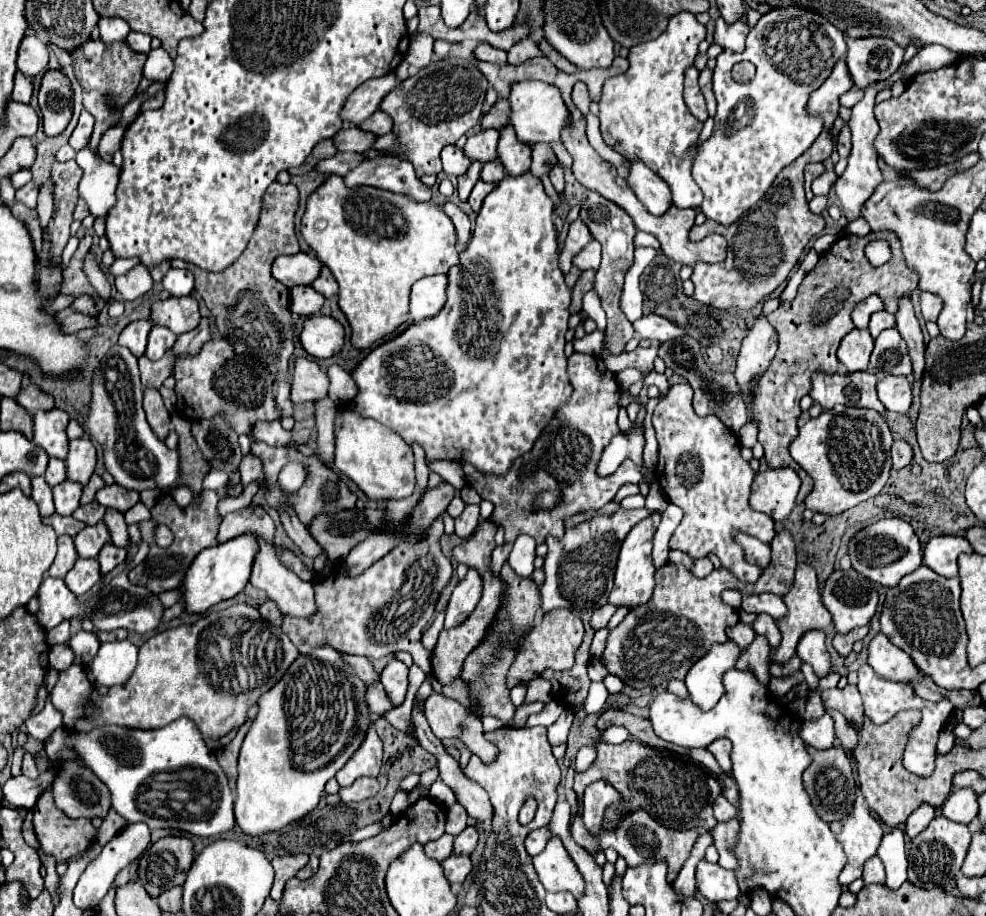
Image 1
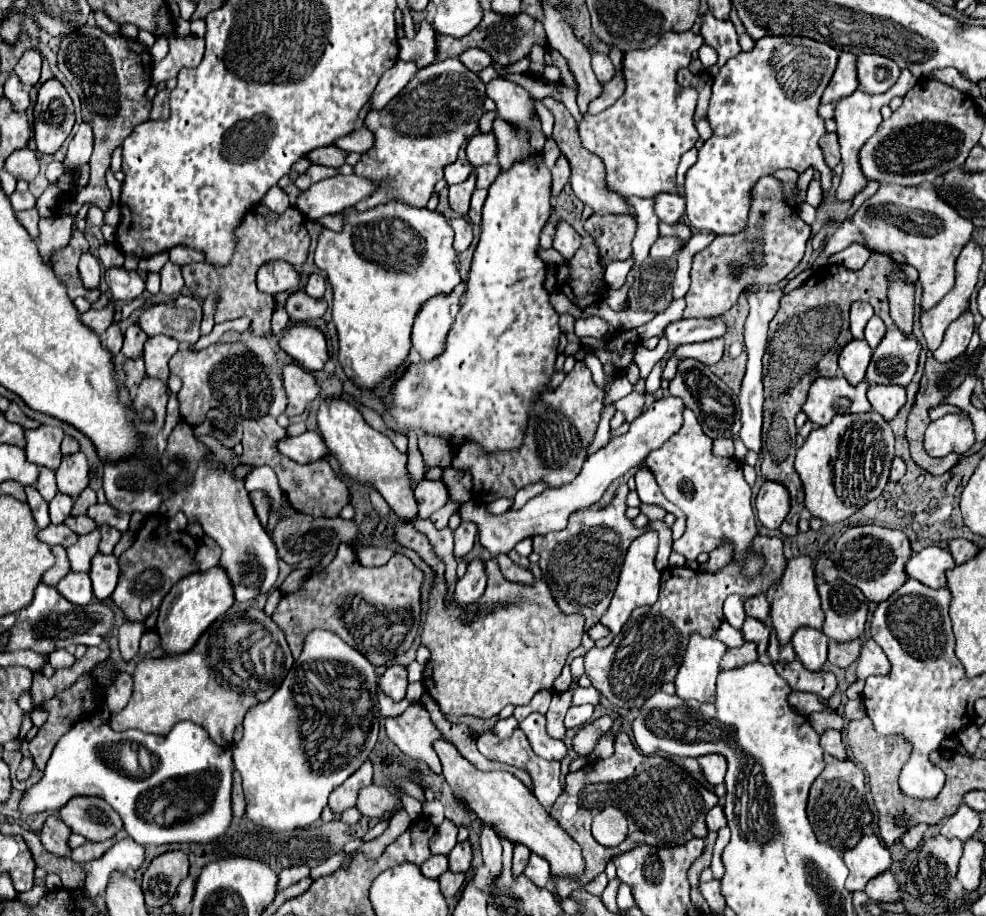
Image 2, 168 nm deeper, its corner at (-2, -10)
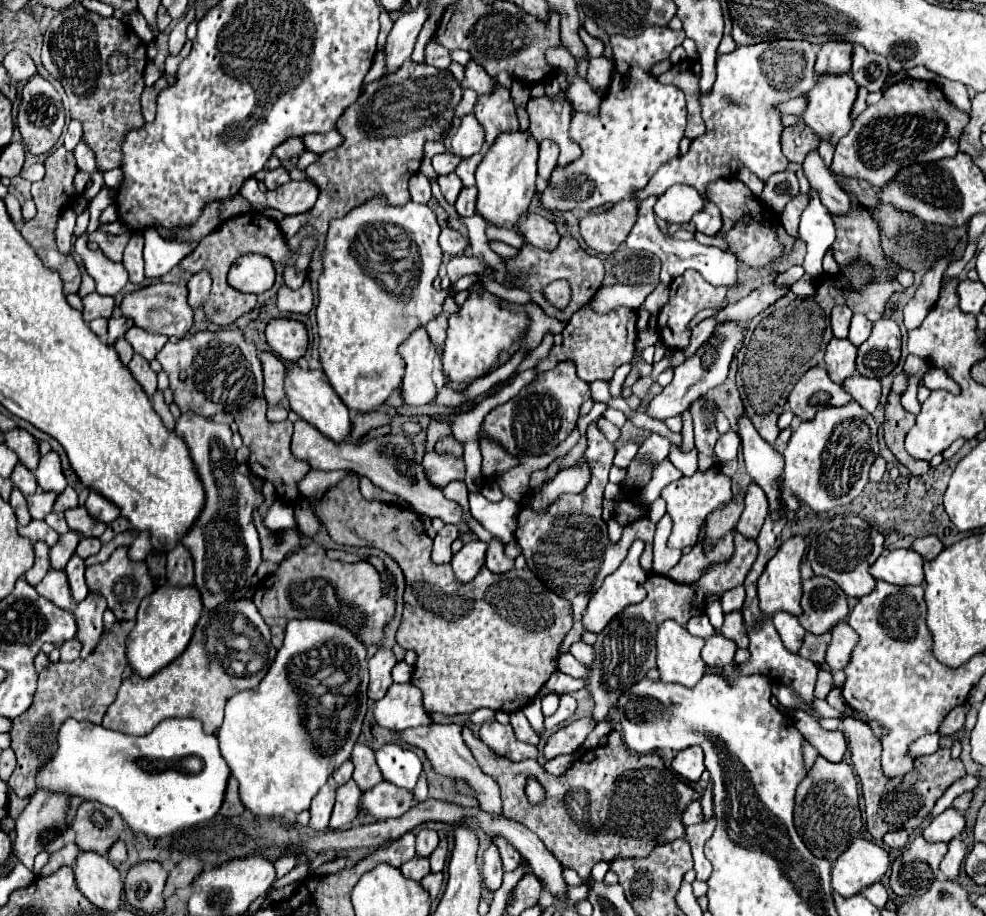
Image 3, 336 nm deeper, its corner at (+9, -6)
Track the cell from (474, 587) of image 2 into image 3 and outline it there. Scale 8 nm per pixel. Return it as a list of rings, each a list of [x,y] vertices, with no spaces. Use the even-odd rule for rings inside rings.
[[[472,540],[472,542],[466,542],[458,554],[454,554],[452,568],[460,582],[470,582],[480,572],[480,568],[484,566],[486,548],[488,548],[486,542]]]

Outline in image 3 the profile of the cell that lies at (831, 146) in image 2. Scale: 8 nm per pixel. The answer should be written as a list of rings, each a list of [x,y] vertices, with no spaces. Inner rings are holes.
[[[798,122],[798,124],[794,124],[794,126],[784,128],[782,138],[780,138],[780,144],[782,144],[782,154],[784,154],[790,162],[802,164],[802,162],[804,162],[804,156],[806,156],[810,150],[818,148],[820,136],[814,134],[804,122]]]

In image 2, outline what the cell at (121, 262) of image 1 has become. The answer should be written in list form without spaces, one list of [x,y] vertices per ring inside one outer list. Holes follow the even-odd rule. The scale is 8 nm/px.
[[[161,252],[161,254],[149,256],[149,258],[141,258],[137,268],[139,268],[141,272],[159,272],[159,270],[165,266],[167,260],[169,260],[169,254],[167,254],[167,252]]]

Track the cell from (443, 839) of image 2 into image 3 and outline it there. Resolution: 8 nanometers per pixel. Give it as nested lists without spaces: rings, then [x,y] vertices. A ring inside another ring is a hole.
[[[422,830],[416,836],[416,856],[430,856],[438,844],[438,834],[434,830]]]

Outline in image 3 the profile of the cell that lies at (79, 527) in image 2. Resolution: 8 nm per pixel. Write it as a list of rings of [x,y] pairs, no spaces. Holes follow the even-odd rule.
[[[50,512],[50,514],[44,518],[44,522],[46,522],[52,530],[56,530],[58,534],[64,534],[64,532],[70,530],[68,524],[64,524],[64,514],[60,514],[60,512]]]

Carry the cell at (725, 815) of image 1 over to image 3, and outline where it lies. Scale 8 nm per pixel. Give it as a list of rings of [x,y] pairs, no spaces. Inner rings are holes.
[[[694,800],[694,802],[688,804],[688,808],[684,810],[684,814],[682,814],[682,824],[684,824],[684,826],[692,826],[692,824],[698,824],[698,822],[702,822],[702,820],[704,820],[704,816],[702,816],[700,802]]]

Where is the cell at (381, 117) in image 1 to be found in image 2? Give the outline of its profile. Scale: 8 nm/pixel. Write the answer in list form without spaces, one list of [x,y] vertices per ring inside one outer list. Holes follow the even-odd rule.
[[[365,126],[359,130],[353,130],[349,136],[343,136],[343,140],[337,140],[335,146],[343,148],[345,152],[367,152],[375,144],[375,136]]]

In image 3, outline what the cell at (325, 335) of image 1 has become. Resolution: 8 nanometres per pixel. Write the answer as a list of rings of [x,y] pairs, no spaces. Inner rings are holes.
[[[274,318],[264,328],[266,342],[274,354],[286,362],[296,362],[304,356],[308,334],[302,322],[290,318]]]

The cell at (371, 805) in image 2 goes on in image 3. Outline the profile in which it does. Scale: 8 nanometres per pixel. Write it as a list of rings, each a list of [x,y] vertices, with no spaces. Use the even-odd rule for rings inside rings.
[[[380,782],[372,790],[366,790],[360,798],[364,802],[364,808],[376,818],[376,820],[390,820],[390,818],[400,818],[406,814],[412,806],[416,806],[416,798],[412,790]]]

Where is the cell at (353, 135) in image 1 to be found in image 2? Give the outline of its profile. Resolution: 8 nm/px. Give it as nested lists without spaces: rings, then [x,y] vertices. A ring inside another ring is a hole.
[[[325,146],[325,148],[317,148],[315,152],[309,152],[307,158],[311,158],[313,164],[323,164],[323,166],[343,166],[345,164],[345,158],[347,158],[347,152],[341,150],[341,148],[335,148],[335,146]]]

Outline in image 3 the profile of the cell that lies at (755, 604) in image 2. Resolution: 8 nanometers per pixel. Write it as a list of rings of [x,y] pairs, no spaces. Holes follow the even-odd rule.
[[[736,586],[736,588],[728,590],[728,592],[724,592],[722,598],[720,598],[722,610],[724,610],[724,612],[740,610],[742,604],[744,604],[744,596],[746,596],[746,594],[744,594],[744,586]]]

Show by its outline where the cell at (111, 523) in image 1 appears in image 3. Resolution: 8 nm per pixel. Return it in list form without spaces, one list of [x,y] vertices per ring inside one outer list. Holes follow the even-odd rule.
[[[92,538],[92,540],[80,540],[80,544],[78,544],[78,548],[76,548],[76,554],[80,556],[80,558],[88,558],[88,556],[94,556],[94,554],[98,554],[98,550],[100,550],[100,540],[98,538]]]

